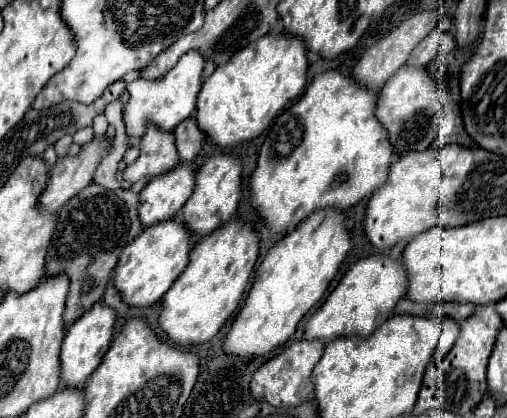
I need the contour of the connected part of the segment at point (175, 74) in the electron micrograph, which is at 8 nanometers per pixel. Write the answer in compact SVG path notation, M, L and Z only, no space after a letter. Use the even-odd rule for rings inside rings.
M187 52L185 56L179 58L179 62L165 76L159 76L153 80L141 78L141 80L127 84L127 92L131 96L127 110L125 110L127 134L137 136L137 138L143 136L147 122L159 126L161 130L173 130L179 122L193 116L197 94L201 88L203 70L205 70L205 58L201 56L201 52Z

